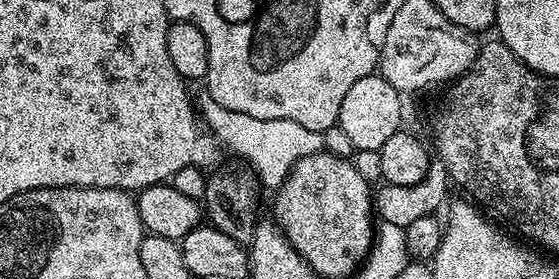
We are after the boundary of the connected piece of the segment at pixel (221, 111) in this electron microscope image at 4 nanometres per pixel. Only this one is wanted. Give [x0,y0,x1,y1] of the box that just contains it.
[197,94,324,188]

